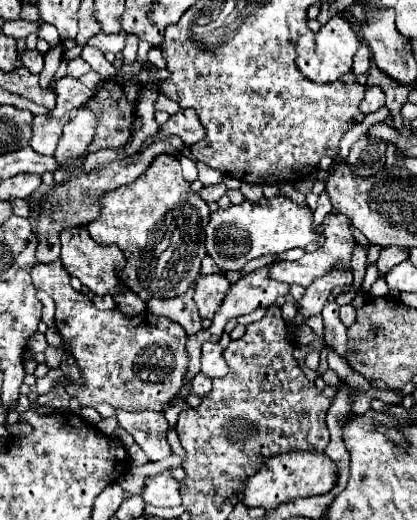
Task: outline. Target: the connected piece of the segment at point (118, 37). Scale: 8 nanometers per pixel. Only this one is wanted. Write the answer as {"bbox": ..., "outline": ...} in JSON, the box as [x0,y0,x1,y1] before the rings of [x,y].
{"bbox":[89,28,127,54],"outline":[[[121,28],[121,30],[115,32],[115,34],[99,32],[97,36],[93,36],[93,38],[89,40],[89,44],[95,46],[95,48],[99,48],[101,52],[113,52],[113,54],[117,54],[117,52],[123,50],[125,38],[127,38],[127,32]]]}

